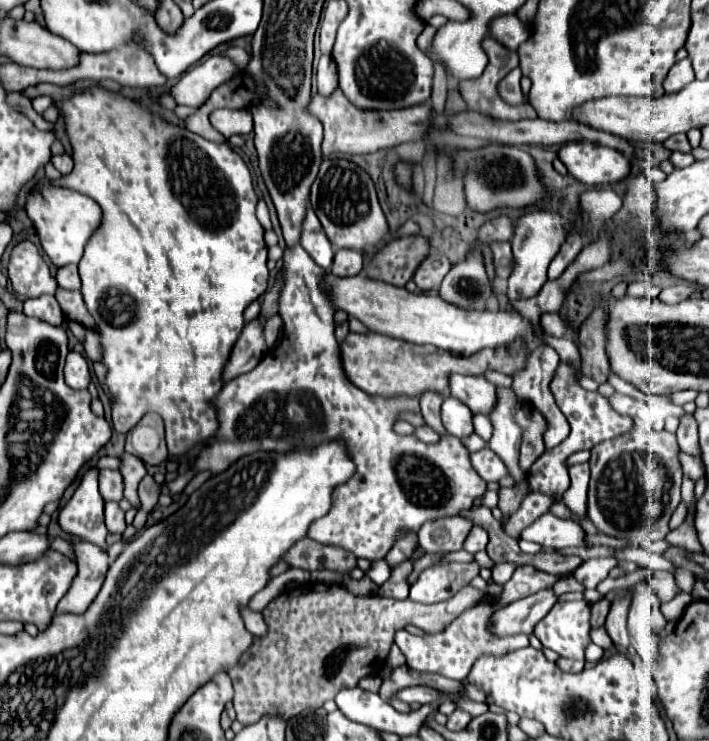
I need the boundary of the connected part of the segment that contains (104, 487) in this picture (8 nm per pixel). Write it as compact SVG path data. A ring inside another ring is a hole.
M102 469L100 471L100 493L104 497L104 501L120 501L122 499L122 491L124 491L124 479L120 471L112 471L112 469Z

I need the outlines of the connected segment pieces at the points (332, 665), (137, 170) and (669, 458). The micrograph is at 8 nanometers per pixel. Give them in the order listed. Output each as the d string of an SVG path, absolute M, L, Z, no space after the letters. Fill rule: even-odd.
M302 583L292 589L286 589L284 593L274 597L264 609L264 621L268 625L268 633L262 637L254 637L252 645L244 651L238 663L226 671L234 685L234 709L238 721L242 725L250 725L266 713L280 713L284 719L290 719L302 713L304 709L318 709L328 699L334 699L338 691L346 687L356 687L362 677L372 675L372 671L374 673L380 671L386 665L386 657L394 643L394 633L398 629L404 629L406 625L416 625L424 631L440 633L460 613L468 611L470 607L476 607L486 597L488 593L484 589L476 589L470 585L458 591L458 595L454 595L452 599L436 605L422 605L410 599L398 601L380 595L356 597L350 591L346 591L346 587L340 583L330 583L330 585Z
M88 87L80 93L74 93L70 99L54 101L54 107L64 117L66 133L72 145L72 159L74 159L74 171L62 179L51 180L44 177L33 185L32 190L38 185L48 182L52 185L70 187L76 189L88 197L92 197L102 207L102 221L92 233L92 237L86 243L84 255L80 259L80 279L82 279L82 295L84 303L94 317L96 325L100 327L100 343L104 347L104 359L102 363L108 367L106 385L110 393L116 397L116 403L112 403L112 425L120 433L128 433L146 413L158 413L164 421L166 429L166 443L170 455L182 455L190 451L192 447L200 445L206 435L214 435L216 419L214 419L214 407L210 407L210 399L222 389L222 367L224 361L230 355L230 349L234 345L234 329L236 337L240 335L244 327L242 313L244 309L256 301L268 287L268 267L266 267L266 243L264 243L264 229L256 219L256 203L258 197L252 187L252 175L244 163L244 159L230 149L228 143L214 143L208 141L192 131L186 131L180 125L170 125L160 115L154 115L150 109L142 107L138 101L128 99L116 91L108 91L104 87Z
M628 431L590 449L592 491L588 491L588 495L598 495L594 491L604 489L604 497L610 501L598 503L596 499L588 499L588 519L600 533L618 539L628 539L632 529L640 529L644 525L658 525L658 529L662 531L664 527L668 527L668 521L680 503L682 467L678 461L680 449L676 443L676 435L668 431L652 431L644 441L642 435L634 435L636 431ZM646 507L650 507L650 519L646 517Z

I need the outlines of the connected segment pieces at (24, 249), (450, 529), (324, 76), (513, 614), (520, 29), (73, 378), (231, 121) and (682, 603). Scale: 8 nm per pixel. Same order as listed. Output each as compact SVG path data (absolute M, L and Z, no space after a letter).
M20 241L14 245L8 261L8 279L12 289L26 299L54 293L58 289L56 279L50 275L48 263L30 241Z
M442 517L426 521L418 529L418 543L434 555L448 555L460 551L472 523L462 517Z
M330 55L320 57L316 75L318 75L316 81L318 81L320 95L330 95L338 87L338 73L336 73L336 67L334 67L334 61L330 59Z
M552 589L514 601L504 609L498 609L490 617L488 631L492 635L518 635L518 633L532 635L536 623L548 615L554 603L556 603L556 595Z
M516 15L494 17L488 25L488 33L498 41L502 41L512 51L516 51L518 45L524 43L524 39L530 35L528 27Z
M76 351L68 353L66 367L64 367L64 377L66 377L66 383L72 389L88 389L88 385L90 385L90 369L88 369L86 359L80 353L76 353Z
M249 108L245 109L218 109L211 113L210 122L226 139L230 135L246 135L252 131L252 114Z
M678 593L676 599L672 599L670 603L662 605L660 611L668 621L678 621L682 617L682 611L692 603L692 597L682 597L682 593Z

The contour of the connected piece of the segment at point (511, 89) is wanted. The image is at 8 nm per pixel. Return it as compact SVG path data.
M514 69L510 71L510 75L506 75L500 83L498 83L498 95L508 103L508 105L520 105L526 103L528 97L522 93L520 89L520 80L522 78L522 71Z

